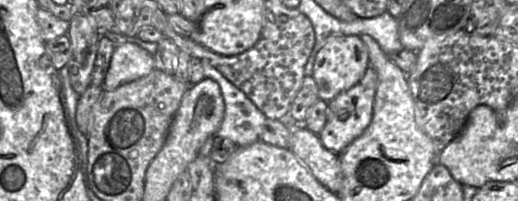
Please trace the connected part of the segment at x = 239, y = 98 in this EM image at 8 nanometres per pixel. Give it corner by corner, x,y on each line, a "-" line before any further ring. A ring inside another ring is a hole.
201,60
201,65
205,78
218,83
224,100
224,117
217,136
232,140
238,147
260,140
267,117
207,60

